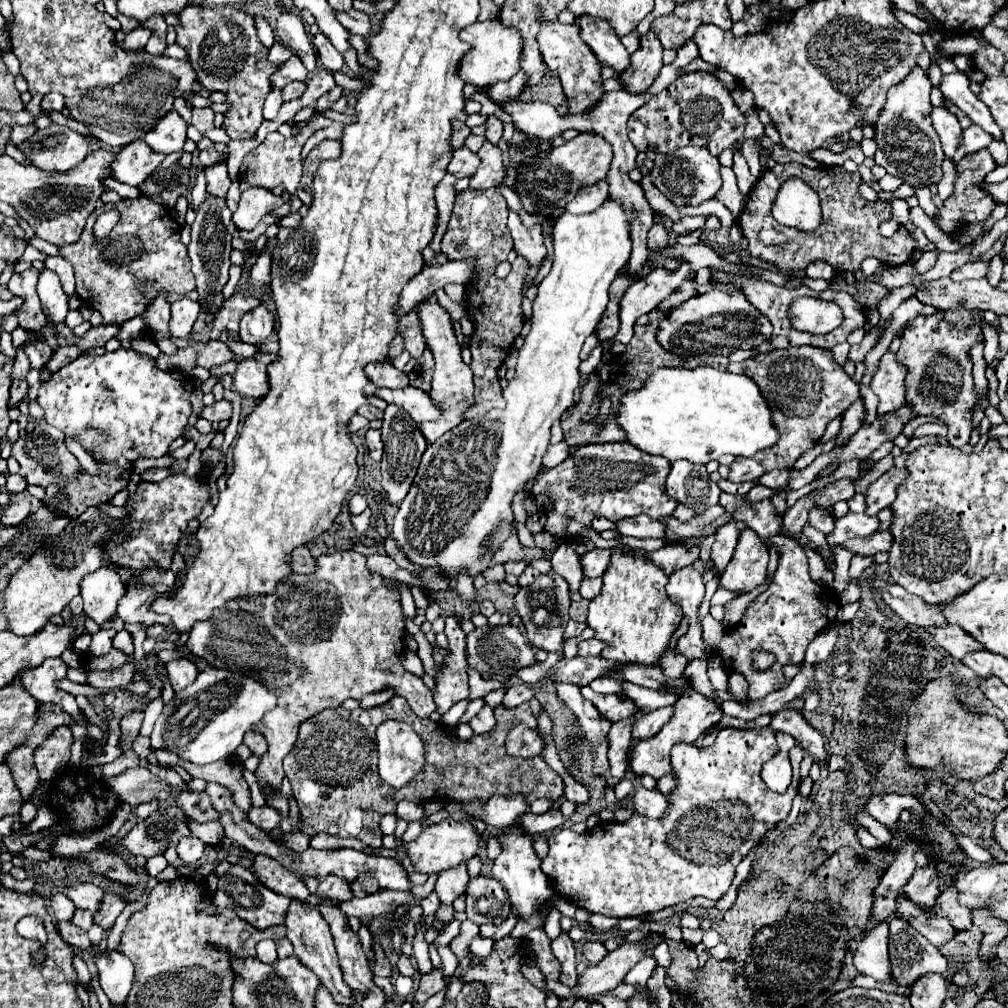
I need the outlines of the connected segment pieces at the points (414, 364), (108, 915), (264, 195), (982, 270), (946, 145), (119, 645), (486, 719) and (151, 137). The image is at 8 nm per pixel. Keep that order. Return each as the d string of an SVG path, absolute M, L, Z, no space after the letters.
M429 348L417 360L411 360L405 366L405 372L411 380L411 386L417 386L417 388L429 392L431 376L433 376L433 354L429 352Z
M107 892L105 898L103 898L103 906L99 910L99 914L93 916L95 924L103 926L103 928L111 928L117 920L117 916L123 912L123 908L127 906L127 900L119 894L113 894L113 892Z
M259 186L249 188L241 194L239 208L233 214L233 224L237 226L237 230L253 230L265 214L269 214L281 204L281 196L275 196L271 190Z
M979 260L979 262L967 262L965 266L957 268L951 272L951 278L961 282L965 278L985 278L989 270L989 260Z
M933 108L931 112L931 120L933 120L933 126L941 138L941 144L943 144L943 152L949 160L953 160L959 144L961 144L961 138L963 138L963 128L959 126L959 120L955 114L951 114L949 110L943 110L943 108Z
M125 629L115 635L112 644L115 649L128 655L131 655L134 652L132 637Z
M483 706L483 708L479 710L479 714L471 718L469 726L473 728L475 734L485 734L485 732L493 730L493 726L495 726L495 714L493 714L493 708L491 708L491 706Z
M171 110L159 120L157 128L153 128L153 130L149 130L145 134L145 142L155 152L161 152L161 154L169 156L173 152L181 152L183 150L185 140L187 140L185 130L187 130L187 126L185 126L183 118L175 110Z

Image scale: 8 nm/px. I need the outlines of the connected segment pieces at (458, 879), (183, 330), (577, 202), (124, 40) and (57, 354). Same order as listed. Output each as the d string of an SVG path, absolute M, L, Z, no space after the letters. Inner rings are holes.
M459 864L451 870L441 872L437 878L437 884L435 884L435 892L441 900L441 904L453 904L465 892L467 882L469 882L469 874L467 874L465 864Z
M181 298L175 304L171 304L171 322L169 322L169 330L175 338L187 338L191 334L191 326L197 320L199 314L199 304L189 300L189 298Z
M599 180L591 188L581 188L581 192L577 192L573 202L565 206L565 212L571 212L571 214L593 212L605 202L605 198L609 198L609 184L607 180Z
M137 28L137 30L129 32L129 34L123 34L121 40L119 40L119 46L127 48L127 50L143 50L147 40L149 40L149 36L151 36L151 30Z
M65 346L65 348L59 348L59 350L53 352L51 360L45 364L45 370L53 374L53 372L57 372L59 368L63 368L65 364L73 362L79 354L81 354L81 350L79 350L77 346Z

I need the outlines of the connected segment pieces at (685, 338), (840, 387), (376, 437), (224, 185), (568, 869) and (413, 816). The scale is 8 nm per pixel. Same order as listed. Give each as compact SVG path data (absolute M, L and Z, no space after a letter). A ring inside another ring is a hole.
M719 288L709 290L707 294L695 296L683 302L679 308L671 310L669 316L659 324L657 340L671 354L683 356L729 356L739 348L757 348L769 340L773 332L771 322L757 310L741 290L721 292Z
M797 346L785 350L773 350L771 354L759 354L755 358L729 364L729 372L751 376L773 410L773 422L777 424L781 438L773 448L757 452L752 457L735 458L730 466L728 479L733 483L754 481L774 469L791 470L795 460L813 448L823 436L827 424L843 414L853 402L861 400L859 384L853 382L845 370L833 360L833 352L813 346Z
M369 428L367 434L365 434L365 440L367 440L367 448L369 448L369 456L379 462L381 460L381 454L383 454L383 442L381 442L381 430L373 430Z
M213 164L211 168L205 168L205 176L207 176L207 192L215 194L215 196L225 196L231 184L229 178L229 170L227 164Z
M723 728L709 748L697 748L691 744L677 744L671 750L673 772L679 780L677 788L669 794L671 808L659 818L651 820L641 814L633 814L627 822L601 822L593 830L575 834L571 828L555 830L549 836L549 854L543 858L543 872L553 882L553 888L575 906L589 912L599 912L605 916L643 916L657 912L665 906L675 906L693 896L705 896L711 900L723 898L731 888L737 864L749 854L749 850L761 840L761 836L785 820L791 810L791 802L799 788L799 762L801 748L789 750L789 760L793 766L793 782L785 794L773 792L761 778L761 768L765 760L771 760L779 752L775 732L765 730L737 730Z
M406 800L400 801L399 804L397 804L395 812L398 818L403 818L409 823L420 819L420 811L418 811L418 804Z

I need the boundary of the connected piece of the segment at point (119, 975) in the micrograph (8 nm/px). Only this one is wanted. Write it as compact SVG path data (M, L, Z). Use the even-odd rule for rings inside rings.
M99 952L95 956L101 988L115 1006L125 1006L125 996L133 984L133 964L119 952Z

